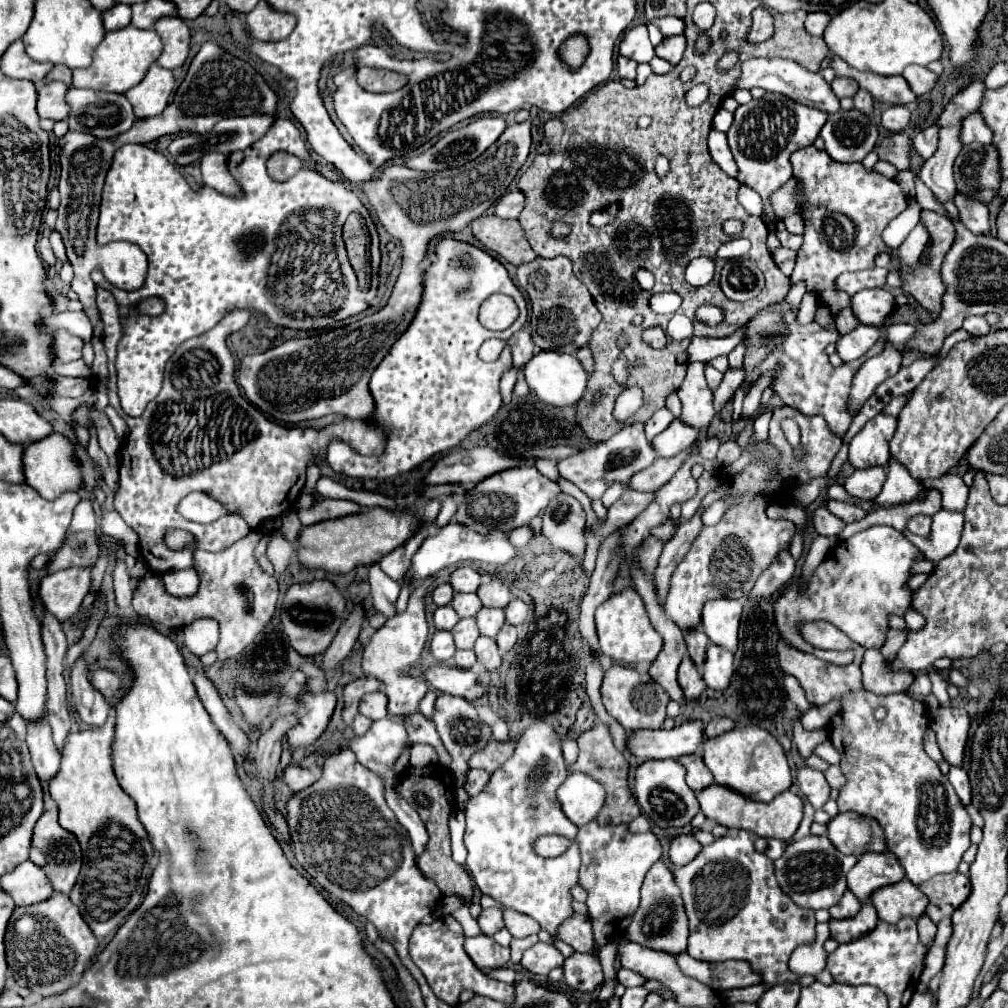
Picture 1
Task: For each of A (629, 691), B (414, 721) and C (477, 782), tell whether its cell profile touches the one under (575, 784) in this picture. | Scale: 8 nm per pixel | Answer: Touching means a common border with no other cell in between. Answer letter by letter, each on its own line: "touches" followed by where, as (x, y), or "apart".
A: apart
B: apart
C: apart

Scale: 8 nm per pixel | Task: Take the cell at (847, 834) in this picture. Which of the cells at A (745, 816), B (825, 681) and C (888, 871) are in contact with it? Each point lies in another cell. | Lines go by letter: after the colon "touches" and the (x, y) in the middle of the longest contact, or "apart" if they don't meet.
A: apart
B: touches (873, 819)
C: touches (872, 851)

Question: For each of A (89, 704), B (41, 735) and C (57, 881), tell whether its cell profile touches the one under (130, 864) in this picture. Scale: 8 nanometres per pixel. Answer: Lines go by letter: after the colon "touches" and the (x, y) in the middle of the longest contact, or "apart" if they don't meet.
A: touches (100, 725)
B: touches (58, 769)
C: touches (78, 844)

